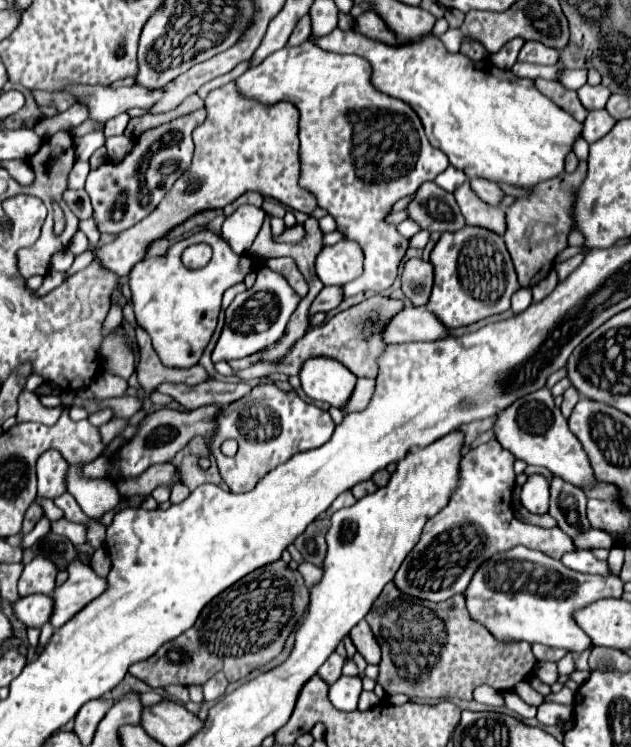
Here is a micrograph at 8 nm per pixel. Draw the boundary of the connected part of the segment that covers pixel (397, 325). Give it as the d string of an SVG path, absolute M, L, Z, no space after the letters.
M405 300L405 310L399 312L385 330L385 342L425 342L425 340L443 340L449 336L447 326L433 316L425 306L413 306Z

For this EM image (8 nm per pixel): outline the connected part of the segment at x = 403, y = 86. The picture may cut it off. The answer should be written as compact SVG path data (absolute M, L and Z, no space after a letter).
M335 28L331 34L317 38L317 44L329 52L357 54L367 58L373 66L373 84L381 92L409 102L409 106L413 106L421 116L429 142L445 152L449 162L457 170L463 170L467 178L483 178L509 186L533 188L539 182L551 180L565 172L565 158L569 152L573 152L573 144L583 134L583 124L573 120L569 112L543 96L535 88L533 80L519 78L511 70L499 70L485 60L473 62L463 54L449 54L437 36L427 36L407 46L389 46L385 42L365 38L353 30L343 32Z

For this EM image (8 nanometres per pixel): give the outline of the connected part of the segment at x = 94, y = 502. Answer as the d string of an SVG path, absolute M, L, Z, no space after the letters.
M79 464L69 468L69 494L77 500L81 510L99 520L103 514L115 510L121 504L121 494L111 480L93 480L85 478L79 472Z

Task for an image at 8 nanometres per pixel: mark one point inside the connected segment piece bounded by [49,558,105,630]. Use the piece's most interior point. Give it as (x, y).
(83, 585)

